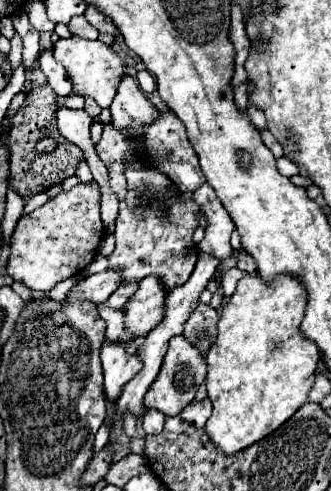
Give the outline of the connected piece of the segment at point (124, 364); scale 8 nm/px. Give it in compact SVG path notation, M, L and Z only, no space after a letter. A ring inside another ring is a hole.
M105 341L101 347L101 365L107 401L115 401L115 397L119 397L119 389L135 377L135 371L141 369L141 361L135 355L125 353L125 345L111 341Z

